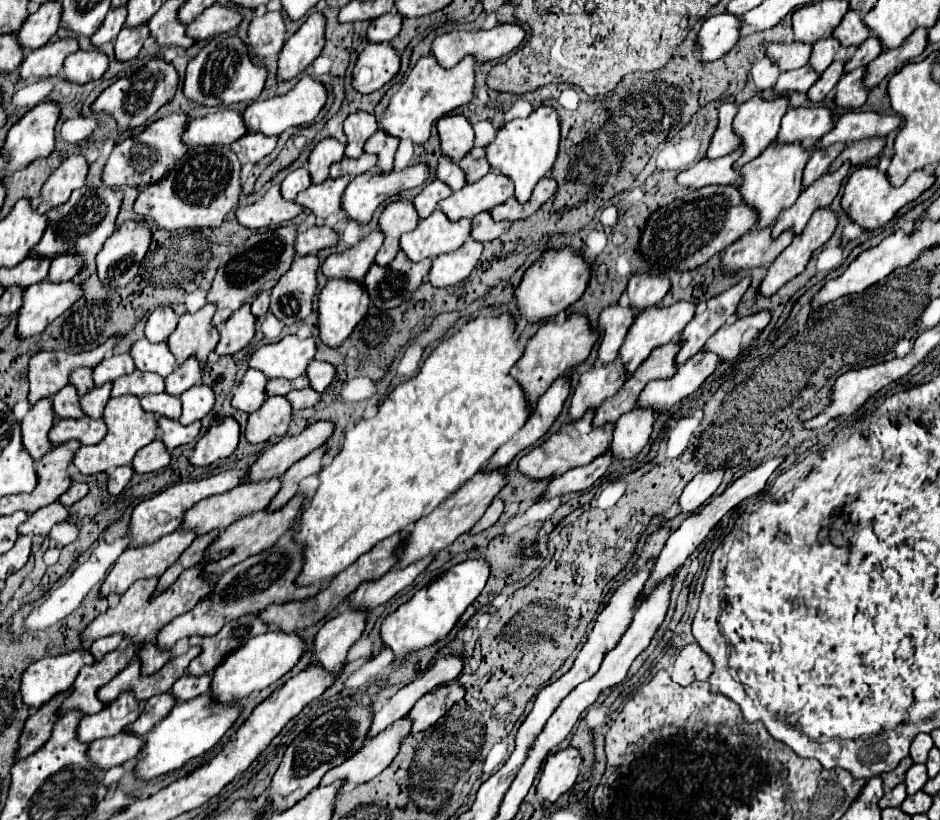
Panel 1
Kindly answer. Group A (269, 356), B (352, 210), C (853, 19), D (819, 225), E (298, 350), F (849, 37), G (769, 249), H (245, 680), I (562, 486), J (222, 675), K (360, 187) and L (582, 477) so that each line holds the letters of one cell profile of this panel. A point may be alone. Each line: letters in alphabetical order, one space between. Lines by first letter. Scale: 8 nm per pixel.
A E
B K
C F
D
G
H J
I L

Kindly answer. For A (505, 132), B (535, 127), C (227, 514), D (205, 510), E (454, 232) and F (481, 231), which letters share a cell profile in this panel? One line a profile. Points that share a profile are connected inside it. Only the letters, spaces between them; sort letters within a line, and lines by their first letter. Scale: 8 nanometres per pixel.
A B
C D
E
F

